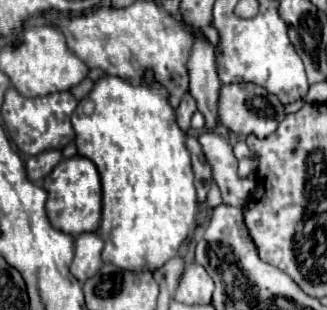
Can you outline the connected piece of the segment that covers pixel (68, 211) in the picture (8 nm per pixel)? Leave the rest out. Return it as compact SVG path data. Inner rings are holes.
M72 157L62 159L60 165L44 179L44 189L48 191L46 199L46 213L50 223L68 233L68 235L80 235L80 233L92 233L98 229L100 223L100 209L102 209L102 191L100 191L100 175L96 165L86 157Z

